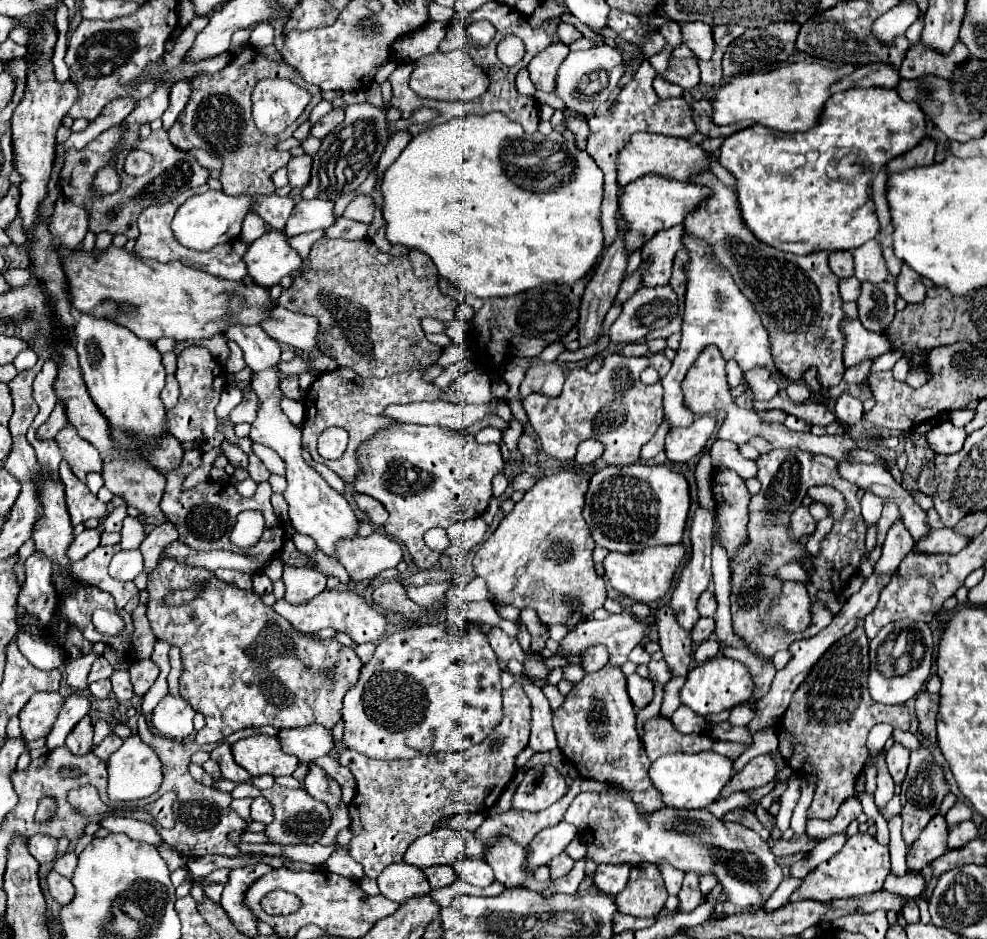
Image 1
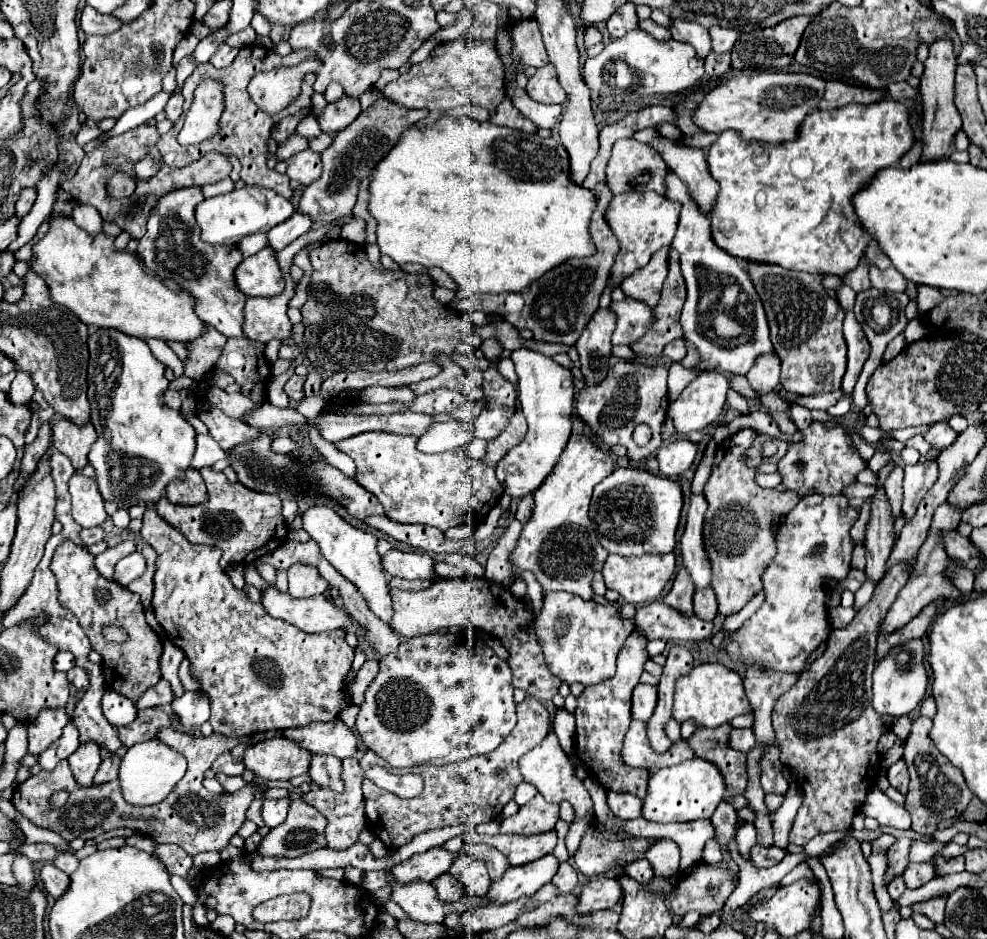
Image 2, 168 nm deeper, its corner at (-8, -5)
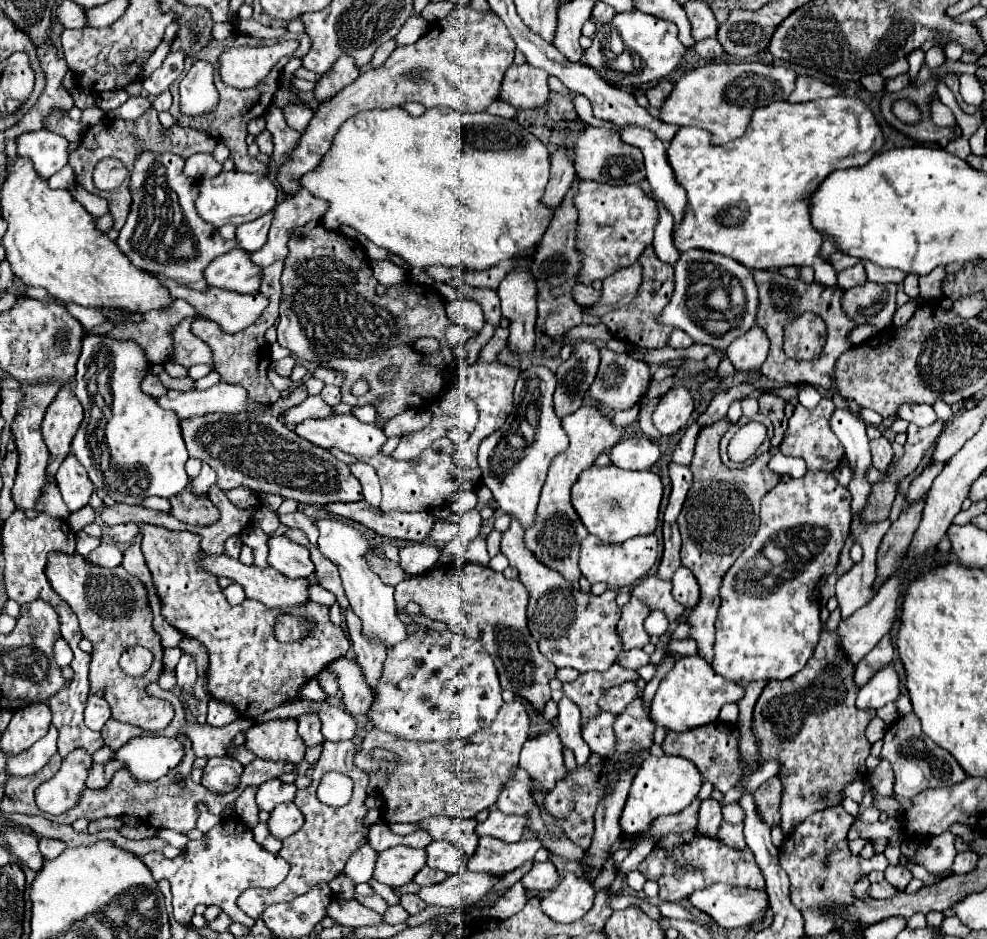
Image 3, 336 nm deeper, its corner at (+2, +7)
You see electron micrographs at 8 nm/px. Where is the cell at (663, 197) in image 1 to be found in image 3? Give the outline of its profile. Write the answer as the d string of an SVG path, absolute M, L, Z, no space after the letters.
M580 181L574 195L574 207L578 209L578 253L582 255L578 283L590 285L596 279L606 279L622 267L630 267L652 243L654 227L658 223L658 209L656 201L638 185L610 187L594 181Z

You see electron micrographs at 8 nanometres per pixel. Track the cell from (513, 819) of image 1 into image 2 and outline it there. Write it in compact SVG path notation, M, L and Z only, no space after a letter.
M556 829L552 831L544 831L544 835L478 835L476 831L452 837L450 841L446 841L442 847L448 851L460 851L462 845L476 845L476 843L486 843L496 847L498 851L502 851L510 865L522 865L522 863L530 863L534 859L538 859L540 855L546 855L550 851L554 851L558 841Z

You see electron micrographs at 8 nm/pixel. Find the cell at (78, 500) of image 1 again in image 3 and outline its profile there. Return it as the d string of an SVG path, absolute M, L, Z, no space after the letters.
M72 453L62 461L56 473L56 481L62 491L62 499L70 511L78 511L88 505L94 485L90 483L82 463L78 463L78 459Z

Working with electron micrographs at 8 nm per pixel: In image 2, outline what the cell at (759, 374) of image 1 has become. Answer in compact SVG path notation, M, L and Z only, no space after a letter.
M774 353L758 357L754 367L748 371L746 379L756 393L772 393L780 383L780 359Z

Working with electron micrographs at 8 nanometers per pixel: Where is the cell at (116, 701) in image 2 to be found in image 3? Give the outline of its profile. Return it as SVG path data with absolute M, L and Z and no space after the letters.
M104 691L88 697L88 707L84 711L84 723L92 731L100 731L104 723L110 719L110 705L104 699Z

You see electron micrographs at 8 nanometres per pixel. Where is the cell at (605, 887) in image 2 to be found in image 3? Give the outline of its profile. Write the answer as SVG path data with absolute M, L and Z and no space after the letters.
M566 873L554 889L540 899L542 913L558 923L572 923L584 917L594 903L592 883L576 873Z

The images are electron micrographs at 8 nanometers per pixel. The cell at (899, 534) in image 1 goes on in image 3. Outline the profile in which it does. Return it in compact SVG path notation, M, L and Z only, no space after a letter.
M916 403L902 405L902 407L898 407L896 415L908 423L918 425L918 427L928 427L936 421L936 413L930 405L916 405Z

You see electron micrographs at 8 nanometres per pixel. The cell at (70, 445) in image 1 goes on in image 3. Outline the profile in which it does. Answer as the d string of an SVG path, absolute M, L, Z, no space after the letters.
M62 387L56 399L50 403L42 421L44 443L52 457L66 457L70 453L70 445L80 427L82 417L82 403L76 399L72 387Z

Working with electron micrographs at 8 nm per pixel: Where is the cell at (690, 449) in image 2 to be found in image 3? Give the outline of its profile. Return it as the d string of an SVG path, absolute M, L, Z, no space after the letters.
M644 435L628 437L610 449L610 463L622 469L650 469L660 459L658 443Z

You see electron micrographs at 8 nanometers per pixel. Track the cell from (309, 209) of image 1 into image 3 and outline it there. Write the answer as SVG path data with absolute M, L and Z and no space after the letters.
M266 213L264 217L260 217L260 219L256 219L256 221L238 225L238 229L236 229L238 247L242 247L242 249L248 251L248 253L258 251L258 249L266 243L266 235L268 235L272 217L274 217L272 213Z

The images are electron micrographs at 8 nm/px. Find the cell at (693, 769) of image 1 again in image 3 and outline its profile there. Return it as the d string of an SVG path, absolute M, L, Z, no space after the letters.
M670 755L646 757L642 767L634 775L626 805L624 805L622 815L620 815L622 833L642 835L650 829L650 825L656 817L682 811L684 807L688 807L696 799L700 785L702 785L702 775L694 763L690 763L682 757L670 757Z

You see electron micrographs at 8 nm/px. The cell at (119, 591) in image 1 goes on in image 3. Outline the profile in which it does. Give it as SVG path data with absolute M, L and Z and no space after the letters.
M134 523L128 525L112 525L110 527L110 537L114 543L130 543L134 537L140 533L140 527Z

